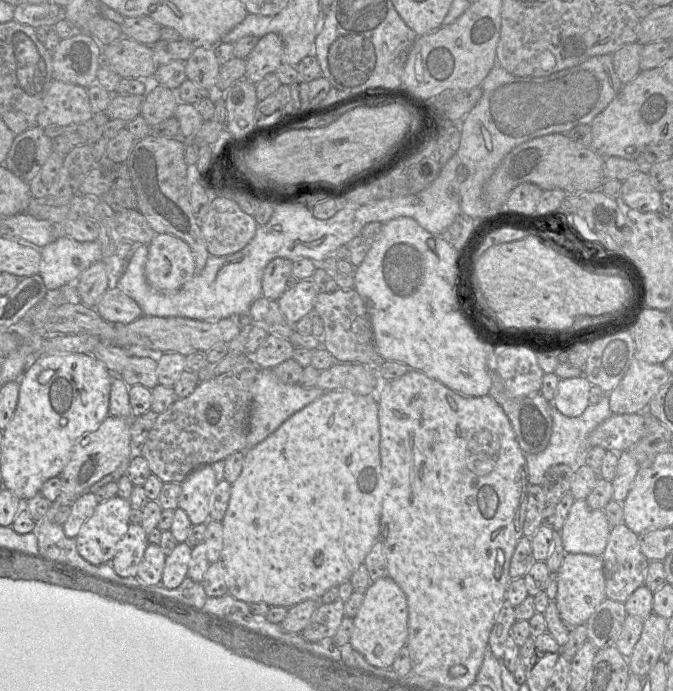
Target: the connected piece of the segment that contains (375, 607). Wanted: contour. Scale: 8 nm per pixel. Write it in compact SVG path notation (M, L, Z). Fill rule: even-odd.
M385 575L372 581L364 593L363 602L353 617L349 642L365 659L376 667L390 667L408 638L408 604L401 587Z

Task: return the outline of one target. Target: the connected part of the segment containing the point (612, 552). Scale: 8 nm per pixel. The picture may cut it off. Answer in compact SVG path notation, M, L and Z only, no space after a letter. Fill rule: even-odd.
M623 522L613 526L601 556L604 565L606 597L624 603L638 587L645 584L646 572L650 562L641 551L638 535Z

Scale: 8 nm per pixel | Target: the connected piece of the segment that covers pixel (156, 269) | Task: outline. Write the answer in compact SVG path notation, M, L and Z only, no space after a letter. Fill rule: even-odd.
M156 234L148 248L145 277L152 288L175 291L196 274L191 248L180 238Z

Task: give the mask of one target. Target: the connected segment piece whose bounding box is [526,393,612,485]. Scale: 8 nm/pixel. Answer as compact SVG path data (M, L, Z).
M604 393L598 403L589 405L585 411L577 417L567 417L563 415L551 403L552 434L548 446L540 453L526 454L529 484L541 485L545 472L554 465L577 465L583 462L583 457L589 450L586 449L587 437L599 424L611 415L609 393Z

